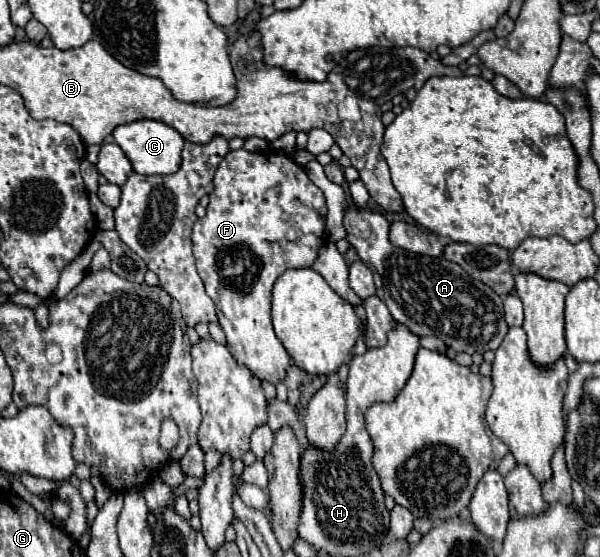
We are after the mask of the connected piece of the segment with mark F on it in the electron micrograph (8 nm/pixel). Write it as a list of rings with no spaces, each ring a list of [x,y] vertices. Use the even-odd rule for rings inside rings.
[[[234,149],[230,151],[218,165],[216,175],[212,179],[212,193],[210,193],[210,203],[206,207],[206,215],[202,219],[198,219],[192,227],[192,243],[194,243],[194,259],[196,259],[196,267],[198,273],[206,285],[206,293],[212,297],[212,301],[216,303],[216,313],[218,313],[218,321],[228,337],[228,349],[230,353],[238,359],[238,363],[246,365],[258,379],[268,379],[272,383],[278,383],[280,379],[286,377],[286,369],[290,365],[290,355],[286,353],[284,345],[278,341],[278,337],[274,335],[274,327],[272,327],[272,319],[270,319],[270,293],[272,293],[272,285],[274,281],[286,271],[286,269],[296,269],[296,267],[312,267],[312,263],[318,257],[318,249],[320,245],[326,243],[326,233],[324,233],[324,223],[326,223],[326,201],[324,201],[324,193],[308,179],[306,169],[300,167],[290,155],[286,153],[276,153],[274,149],[268,151],[258,151],[258,153],[250,153],[246,149]]]

